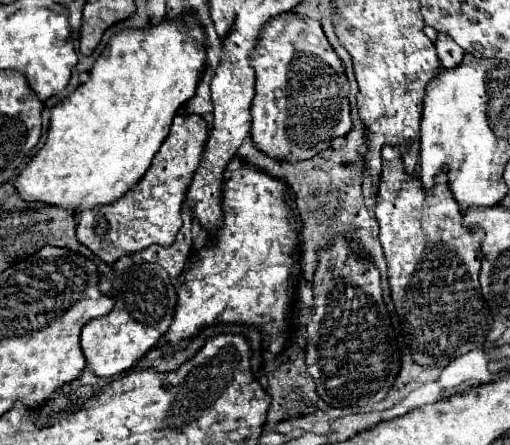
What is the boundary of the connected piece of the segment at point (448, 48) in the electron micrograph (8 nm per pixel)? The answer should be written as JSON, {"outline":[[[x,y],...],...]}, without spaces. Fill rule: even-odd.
{"outline":[[[437,33],[437,41],[435,41],[435,47],[437,47],[437,55],[443,63],[445,69],[453,69],[461,63],[465,51],[453,41],[451,35],[443,35],[443,33]]]}

